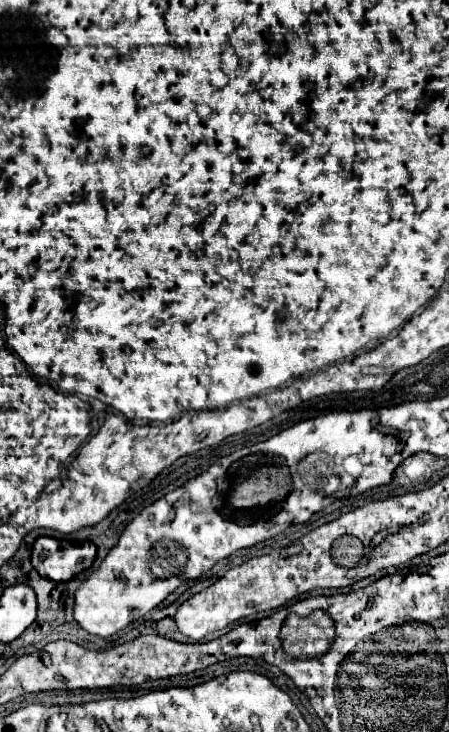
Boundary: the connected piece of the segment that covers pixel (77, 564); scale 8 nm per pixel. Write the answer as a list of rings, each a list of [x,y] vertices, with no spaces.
[[[40,537],[32,545],[32,567],[40,577],[50,581],[70,581],[90,569],[96,547],[90,541],[70,543],[52,537]]]

